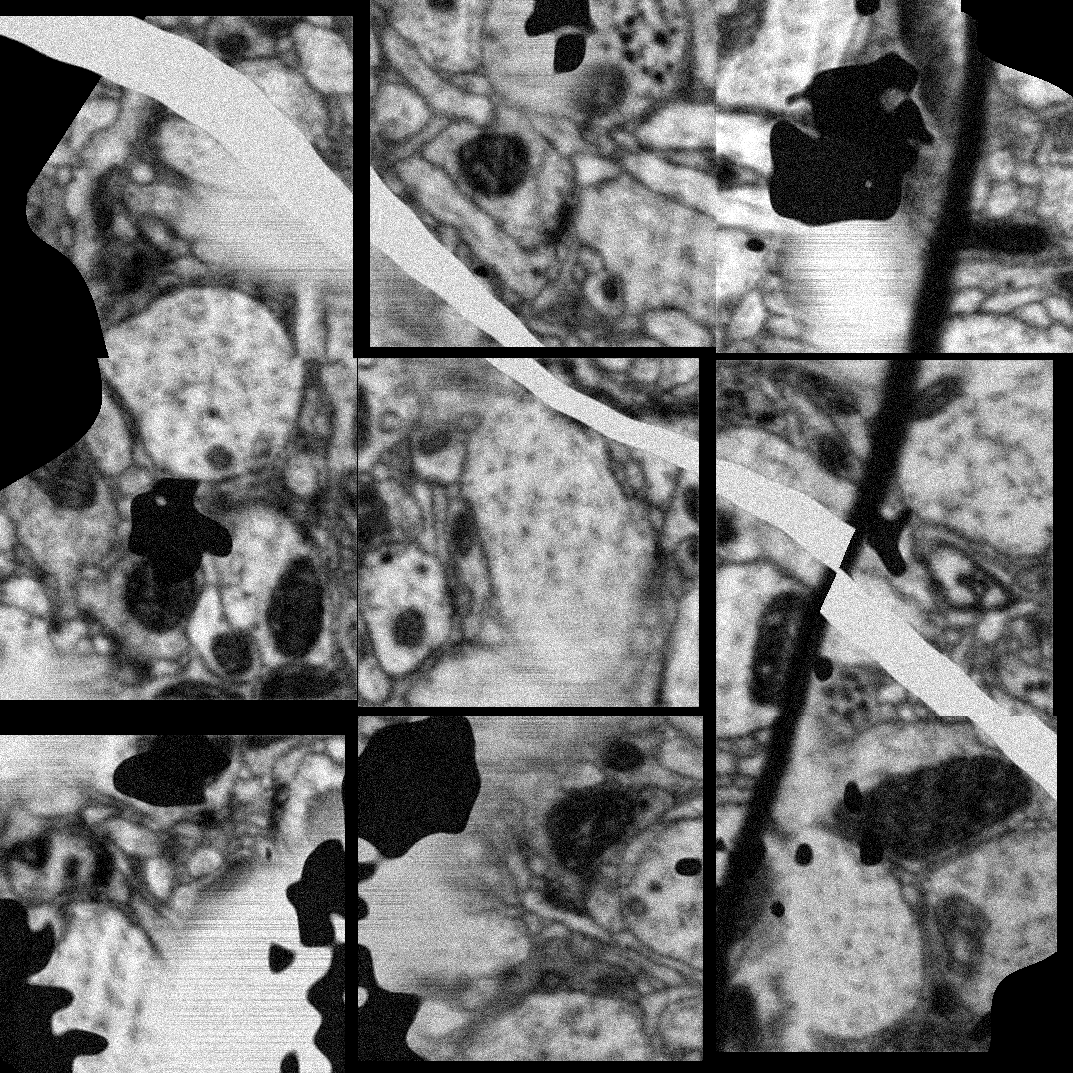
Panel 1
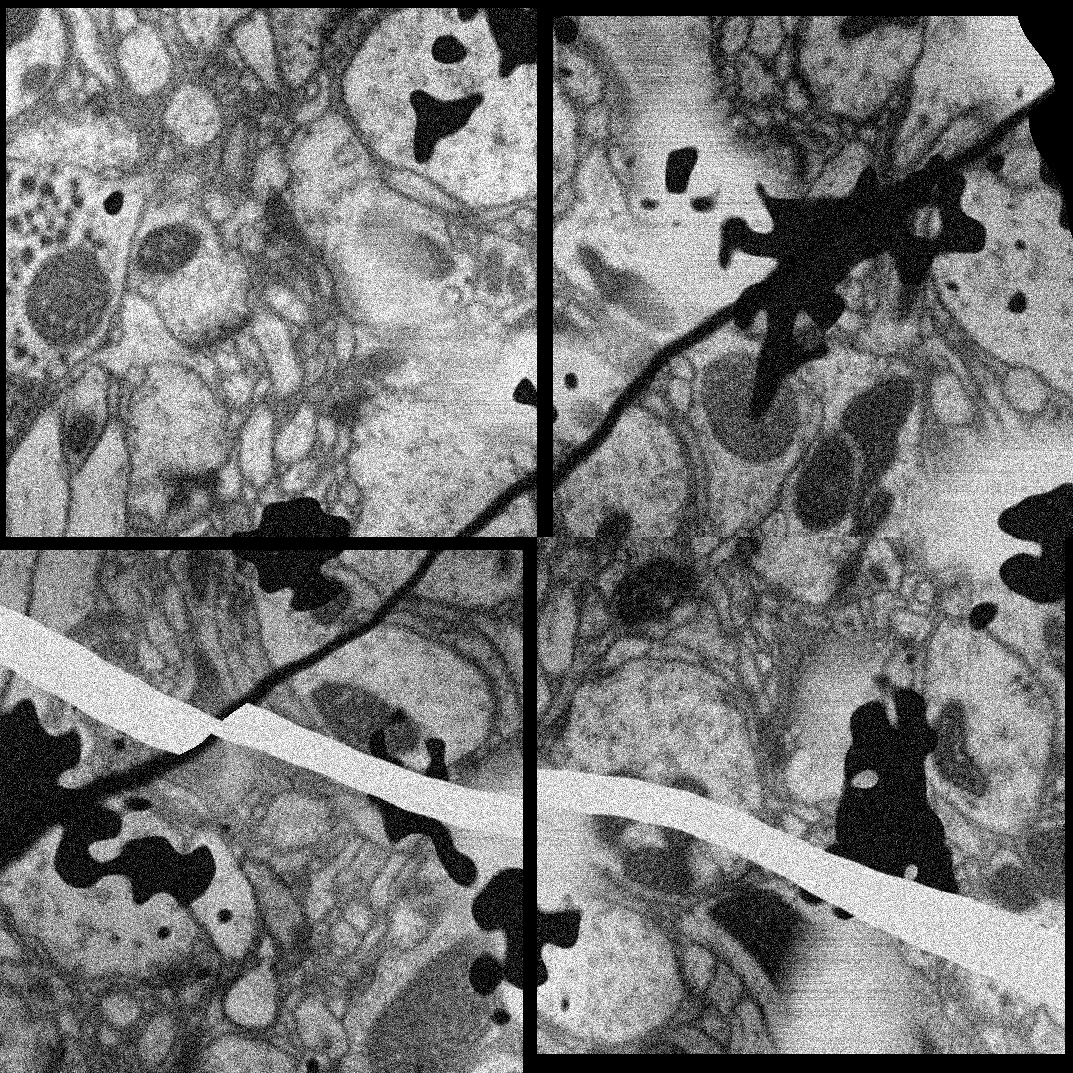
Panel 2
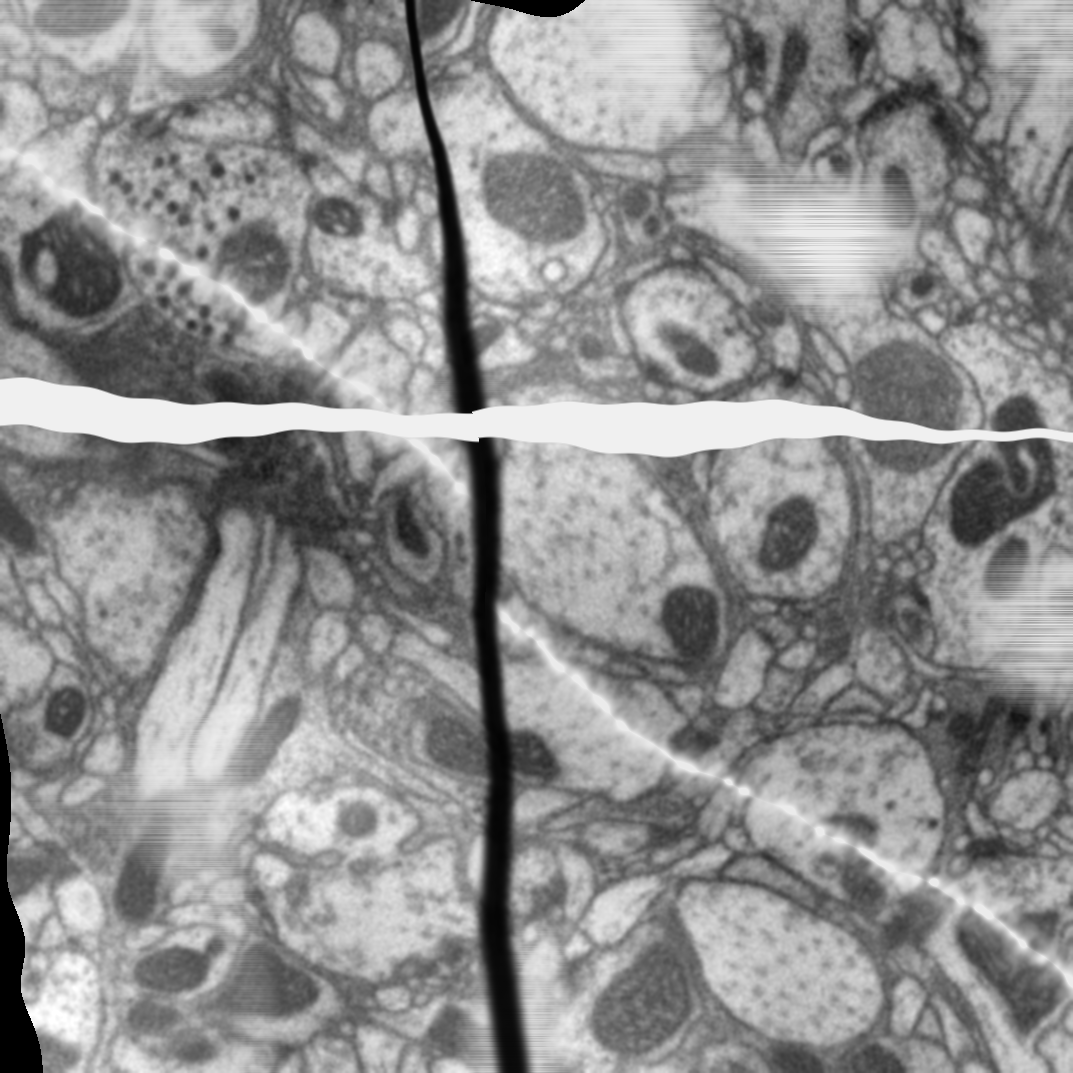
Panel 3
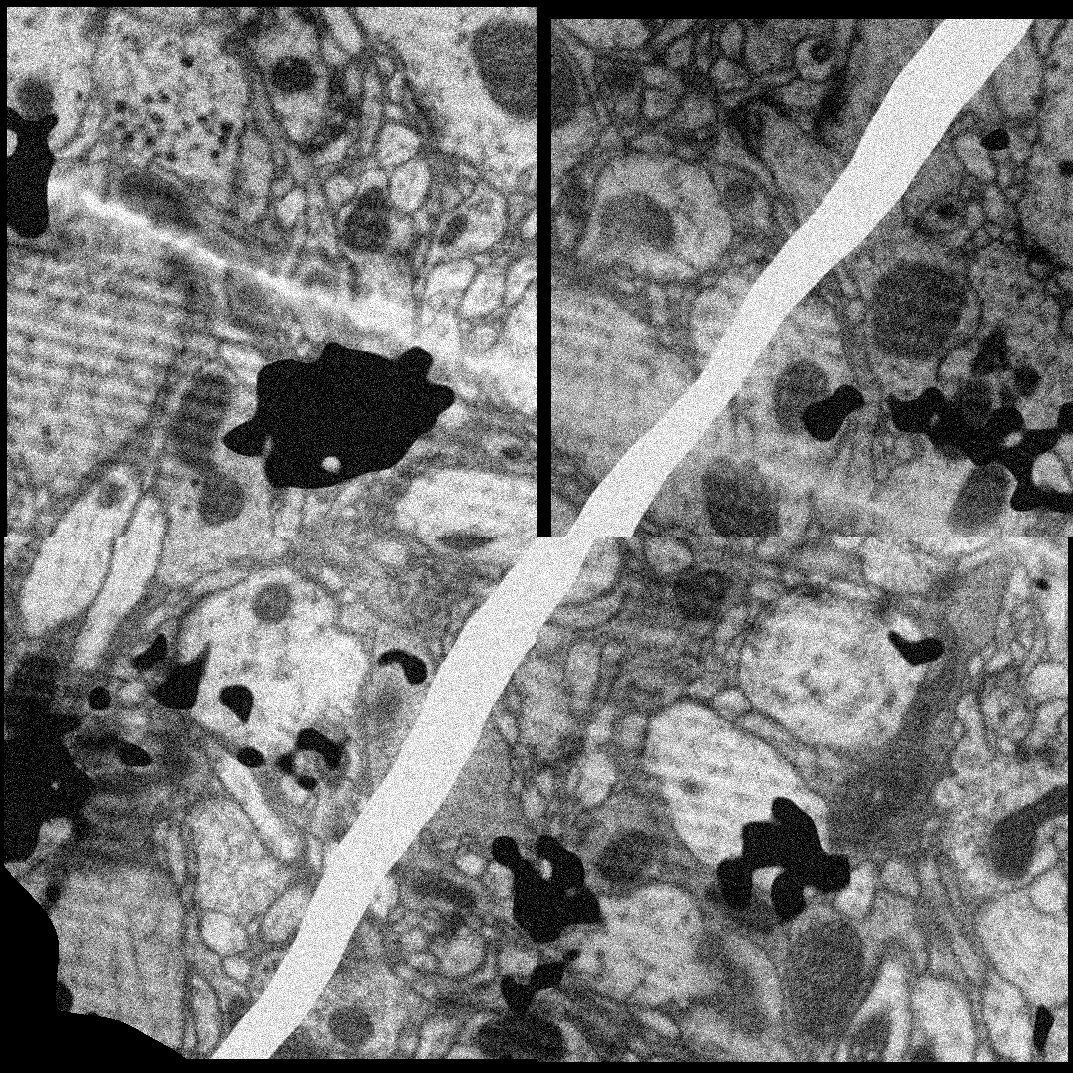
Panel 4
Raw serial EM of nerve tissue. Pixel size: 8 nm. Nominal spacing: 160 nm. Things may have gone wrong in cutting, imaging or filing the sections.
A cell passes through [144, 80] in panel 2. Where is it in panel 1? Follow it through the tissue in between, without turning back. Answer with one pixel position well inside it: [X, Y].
[328, 65]

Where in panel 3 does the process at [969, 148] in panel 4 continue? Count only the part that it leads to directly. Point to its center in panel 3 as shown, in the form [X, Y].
[974, 230]

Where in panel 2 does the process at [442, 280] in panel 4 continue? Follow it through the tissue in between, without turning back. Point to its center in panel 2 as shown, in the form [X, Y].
[294, 443]

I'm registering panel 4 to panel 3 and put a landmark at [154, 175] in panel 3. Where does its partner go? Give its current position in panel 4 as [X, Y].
[121, 27]

